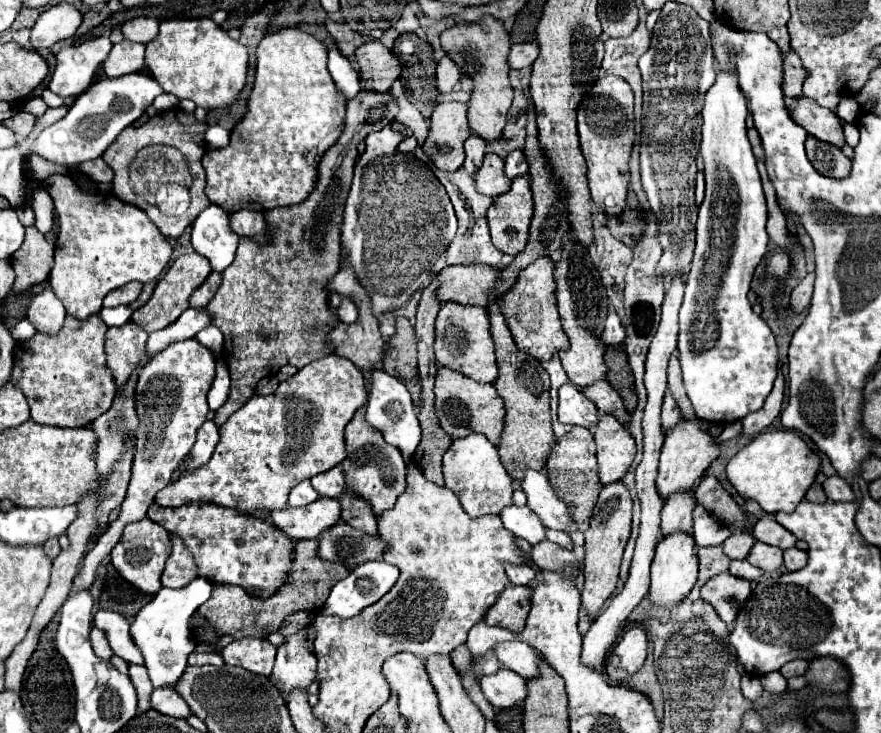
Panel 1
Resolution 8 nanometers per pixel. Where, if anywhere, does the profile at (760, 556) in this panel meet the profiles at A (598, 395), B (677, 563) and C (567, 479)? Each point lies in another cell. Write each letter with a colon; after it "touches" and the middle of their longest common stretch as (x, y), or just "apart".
A: apart
B: apart
C: apart

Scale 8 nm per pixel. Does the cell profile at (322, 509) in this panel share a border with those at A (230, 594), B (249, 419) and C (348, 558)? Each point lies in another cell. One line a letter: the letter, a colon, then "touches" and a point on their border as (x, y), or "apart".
A: touches (306, 538)
B: touches (278, 509)
C: touches (329, 528)

